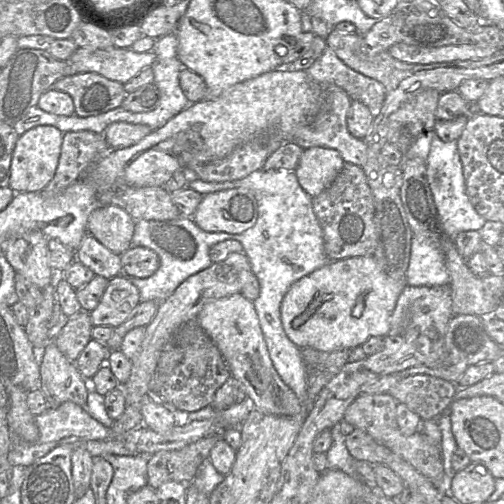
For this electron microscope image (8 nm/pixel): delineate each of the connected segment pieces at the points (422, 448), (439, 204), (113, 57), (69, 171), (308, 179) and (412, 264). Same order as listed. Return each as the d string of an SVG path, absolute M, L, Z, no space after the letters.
M389 393L360 394L346 409L343 420L355 428L366 431L376 442L388 447L411 464L437 488L445 475L441 447L434 445L422 431L417 431L412 435L404 435L397 424L397 404L398 402Z
M435 130L426 132L408 149L407 159L420 158L426 161L427 178L443 229L449 237L455 237L464 231L476 231L483 228L486 219L471 204L466 193L466 184L457 141L443 142Z
M113 45L104 49L78 47L66 62L74 69L74 74L94 72L125 84L144 68L151 67L155 60L152 50L138 53L131 48Z
M91 131L64 133L55 175L43 190L47 193L64 191L78 181L109 150L114 149L110 149L103 133Z
M311 147L303 151L295 173L303 190L314 198L332 184L344 162L335 149Z
M413 236L406 286L450 285L450 276L439 250L428 240Z

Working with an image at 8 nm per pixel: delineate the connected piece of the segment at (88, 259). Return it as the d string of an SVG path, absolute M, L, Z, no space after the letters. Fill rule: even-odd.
M86 233L75 259L89 268L97 276L110 280L122 273L121 255L115 254L103 246L94 236Z

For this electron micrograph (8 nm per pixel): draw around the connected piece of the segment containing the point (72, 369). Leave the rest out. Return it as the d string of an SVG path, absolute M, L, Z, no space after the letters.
M53 339L45 345L40 363L40 390L48 408L56 408L70 401L86 410L88 391L75 362L68 360L58 349Z

